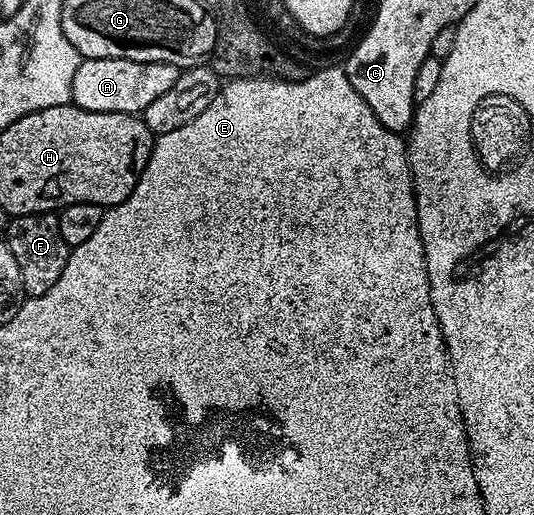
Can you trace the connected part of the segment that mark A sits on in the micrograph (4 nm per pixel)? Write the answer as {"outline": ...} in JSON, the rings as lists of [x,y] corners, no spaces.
{"outline":[[[87,57],[75,73],[72,104],[99,113],[141,115],[147,107],[151,107],[151,103],[155,103],[155,99],[159,99],[159,95],[164,95],[174,85],[181,72],[171,63]]]}

